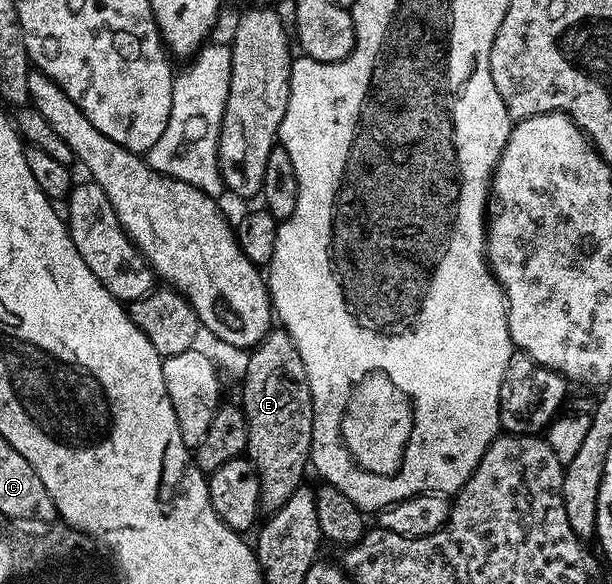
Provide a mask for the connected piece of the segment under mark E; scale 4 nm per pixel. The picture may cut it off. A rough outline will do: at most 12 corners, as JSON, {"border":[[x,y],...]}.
{"border":[[273,327],[247,356],[246,456],[271,514],[305,483],[314,406]]}

